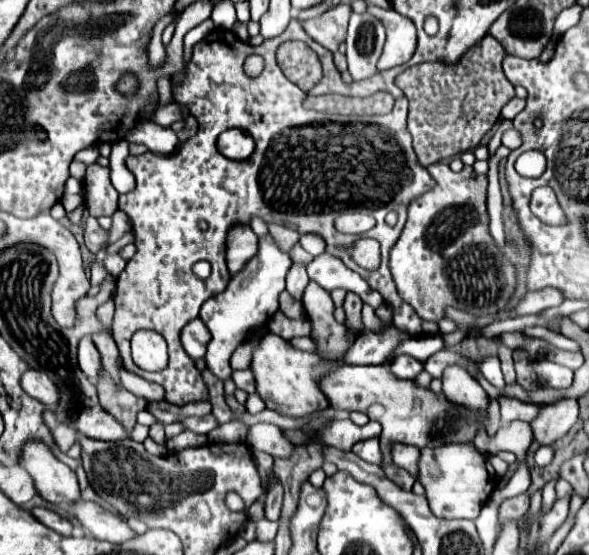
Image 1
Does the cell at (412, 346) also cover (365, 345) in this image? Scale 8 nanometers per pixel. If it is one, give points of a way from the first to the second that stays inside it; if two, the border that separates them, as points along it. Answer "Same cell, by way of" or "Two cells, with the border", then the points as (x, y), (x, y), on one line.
Two cells, with the border (387, 363), (387, 357), (397, 348), (397, 346), (403, 339), (406, 339), (409, 336)

